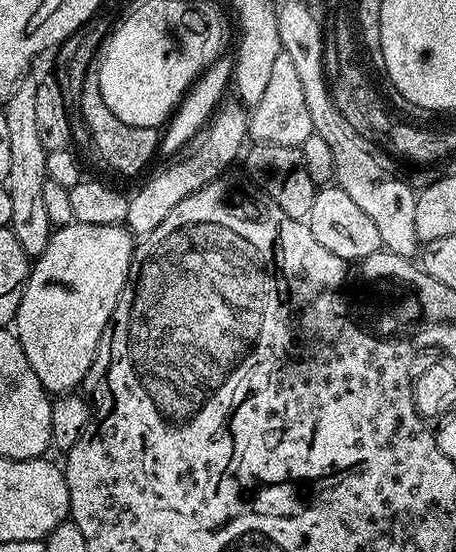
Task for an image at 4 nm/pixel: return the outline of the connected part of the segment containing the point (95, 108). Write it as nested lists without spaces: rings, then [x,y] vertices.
[[[100,55],[91,58],[91,66],[87,66],[87,78],[83,78],[83,94],[81,95],[80,119],[85,119],[85,128],[93,139],[99,155],[105,159],[109,168],[114,168],[121,176],[137,176],[157,156],[161,147],[162,133],[157,128],[140,128],[123,122],[123,118],[115,118],[111,114],[111,106],[103,102],[103,90],[99,90]]]

